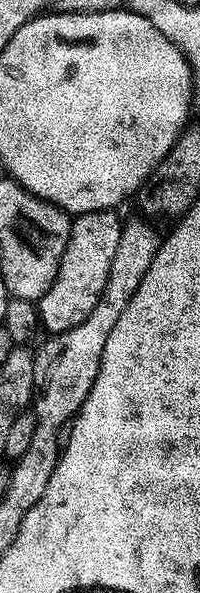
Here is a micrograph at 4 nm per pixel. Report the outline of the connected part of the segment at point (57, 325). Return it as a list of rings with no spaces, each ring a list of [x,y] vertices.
[[[102,209],[78,214],[72,220],[69,243],[61,255],[57,275],[53,279],[49,291],[45,291],[45,295],[37,302],[39,324],[48,334],[64,333],[77,327],[77,323],[85,323],[85,319],[89,319],[89,311],[93,311],[93,307],[97,307],[97,299],[101,299],[101,295],[105,291],[105,283],[109,279],[109,267],[113,263],[113,254],[117,252],[117,242],[121,240],[121,231],[124,227],[124,222],[119,221],[117,214],[115,209]]]

